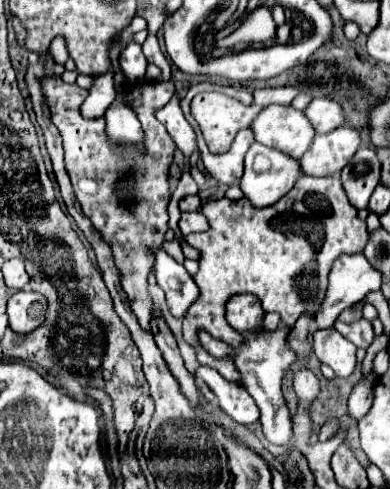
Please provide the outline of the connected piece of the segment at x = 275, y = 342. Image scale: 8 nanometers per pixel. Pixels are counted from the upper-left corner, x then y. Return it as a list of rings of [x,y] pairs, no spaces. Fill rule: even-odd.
[[[278,328],[274,332],[260,330],[260,334],[256,338],[248,338],[240,350],[232,350],[232,348],[228,348],[228,344],[214,340],[206,332],[200,332],[200,342],[210,354],[214,354],[218,358],[232,354],[236,358],[236,368],[242,374],[242,386],[250,392],[250,396],[256,400],[256,406],[260,408],[260,422],[262,422],[264,436],[268,438],[268,442],[284,446],[284,448],[290,448],[292,422],[290,422],[290,414],[288,414],[288,408],[282,398],[280,384],[282,384],[284,370],[288,370],[288,366],[296,360],[296,354],[290,348],[286,348],[286,334],[288,332],[290,332],[290,328]]]

